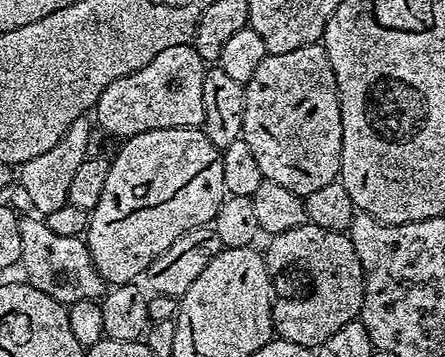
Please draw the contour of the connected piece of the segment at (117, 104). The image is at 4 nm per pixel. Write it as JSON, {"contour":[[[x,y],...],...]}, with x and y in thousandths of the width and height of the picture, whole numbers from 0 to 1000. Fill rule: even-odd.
{"contour":[[[429,123],[380,129],[364,151],[346,151],[319,196],[247,230],[220,275],[211,336],[234,370],[285,387],[328,364],[382,364],[384,359],[445,359],[458,345],[454,319],[454,218],[463,171],[443,151]]]}

